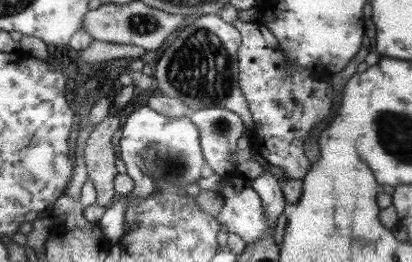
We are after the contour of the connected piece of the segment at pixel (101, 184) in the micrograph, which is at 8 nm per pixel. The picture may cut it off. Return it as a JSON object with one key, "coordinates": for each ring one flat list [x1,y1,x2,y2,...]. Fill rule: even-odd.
{"coordinates":[[110,112,109,115,91,133,92,138,88,142,85,150,85,159,89,168,89,174,98,191,97,202,99,205,110,206,114,193,114,177,118,175,116,171,116,155,114,155,114,145,112,137,116,129,120,127,120,117]]}

